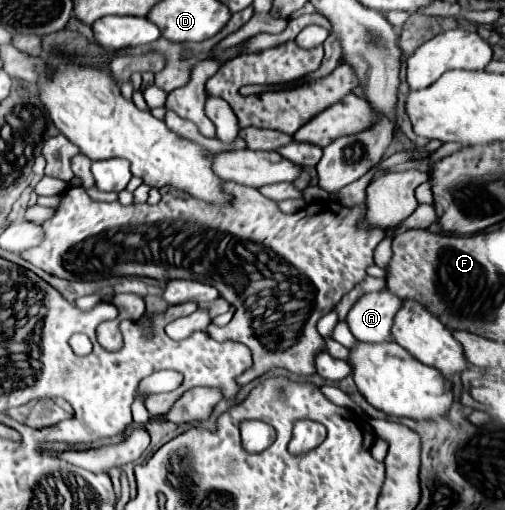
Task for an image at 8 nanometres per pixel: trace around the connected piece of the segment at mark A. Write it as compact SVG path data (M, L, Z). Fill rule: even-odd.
M380 290L362 296L346 316L350 332L362 342L390 342L394 314L400 308L400 300L390 290Z

